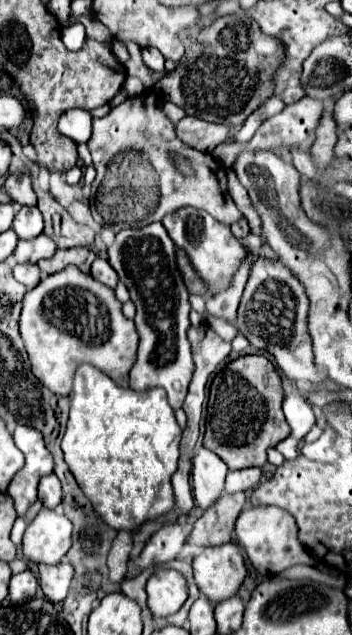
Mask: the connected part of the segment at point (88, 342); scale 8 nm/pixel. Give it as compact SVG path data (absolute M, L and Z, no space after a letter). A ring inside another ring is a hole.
M68 265L68 269L60 273L46 275L26 293L20 315L20 337L28 351L32 373L58 397L70 395L74 373L82 363L96 365L116 381L116 385L128 389L128 373L138 349L136 325L122 315L122 303L112 289L74 265ZM102 337L108 339L102 343Z

